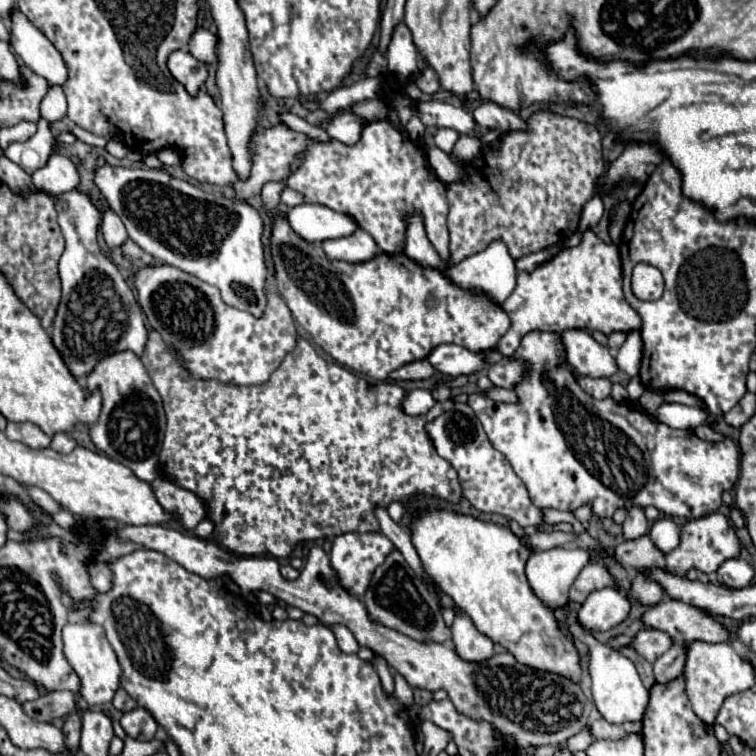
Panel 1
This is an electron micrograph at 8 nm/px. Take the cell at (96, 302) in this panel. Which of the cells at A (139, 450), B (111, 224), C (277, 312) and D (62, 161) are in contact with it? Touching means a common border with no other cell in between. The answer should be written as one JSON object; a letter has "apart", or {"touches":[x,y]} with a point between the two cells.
{"A":{"touches":[111,353]},"B":{"touches":[101,219]},"C":{"touches":[138,304]},"D":{"touches":[65,192]}}

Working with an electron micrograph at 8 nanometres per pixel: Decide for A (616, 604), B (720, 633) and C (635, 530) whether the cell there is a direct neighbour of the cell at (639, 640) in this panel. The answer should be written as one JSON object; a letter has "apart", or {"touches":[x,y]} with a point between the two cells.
{"A":"apart","B":{"touches":[663,631]},"C":"apart"}

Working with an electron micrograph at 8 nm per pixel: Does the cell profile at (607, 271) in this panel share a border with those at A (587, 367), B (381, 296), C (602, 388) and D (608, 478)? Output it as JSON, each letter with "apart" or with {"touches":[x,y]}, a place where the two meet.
{"A":{"touches":[578,329]},"B":{"touches":[508,328]},"C":"apart","D":{"touches":[531,331]}}

